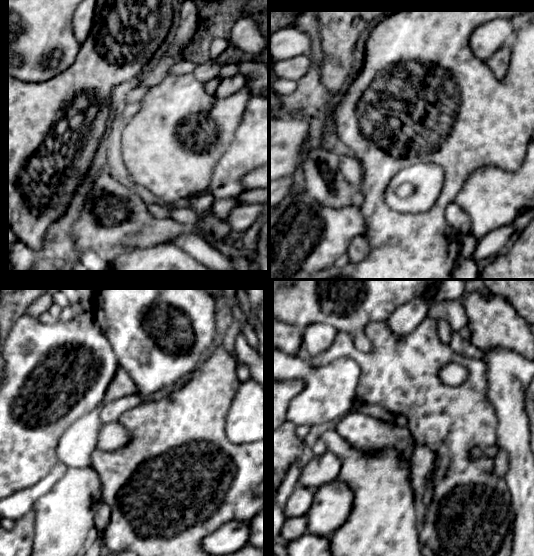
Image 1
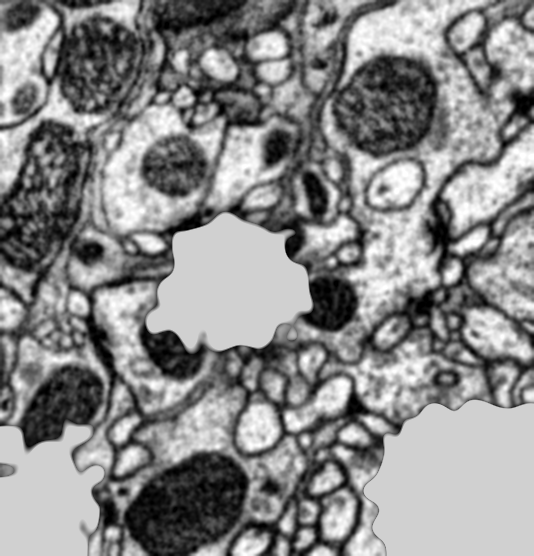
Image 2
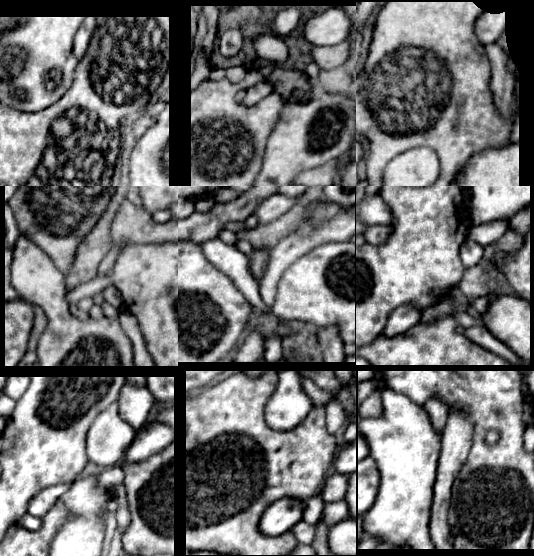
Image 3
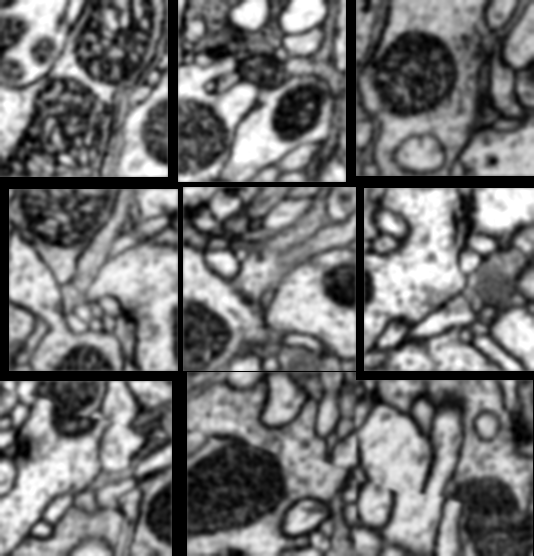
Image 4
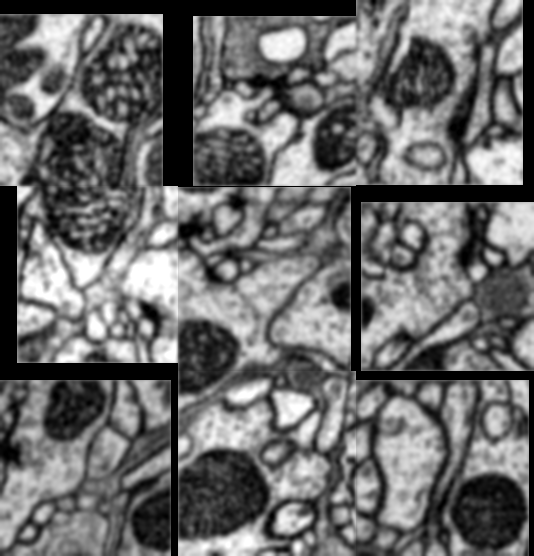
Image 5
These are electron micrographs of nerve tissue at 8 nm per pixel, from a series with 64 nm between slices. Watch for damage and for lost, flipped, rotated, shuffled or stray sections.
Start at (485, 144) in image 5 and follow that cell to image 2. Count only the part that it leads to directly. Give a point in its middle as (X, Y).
(479, 192)

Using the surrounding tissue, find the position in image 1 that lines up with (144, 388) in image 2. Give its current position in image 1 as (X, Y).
(141, 371)

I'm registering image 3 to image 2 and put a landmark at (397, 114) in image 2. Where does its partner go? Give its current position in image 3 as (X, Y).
(414, 101)

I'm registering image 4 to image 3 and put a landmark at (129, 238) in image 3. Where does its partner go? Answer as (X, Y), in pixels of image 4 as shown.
(122, 244)

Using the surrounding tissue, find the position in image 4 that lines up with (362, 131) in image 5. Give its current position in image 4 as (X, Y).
(362, 110)

